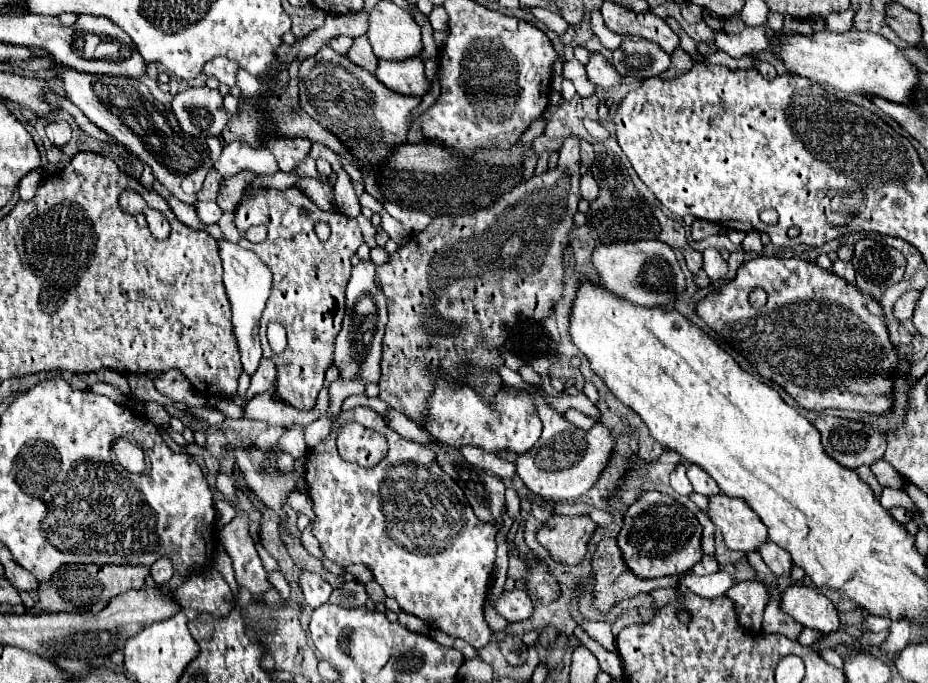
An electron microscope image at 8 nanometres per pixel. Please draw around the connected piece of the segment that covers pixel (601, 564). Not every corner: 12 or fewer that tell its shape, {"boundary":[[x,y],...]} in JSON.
{"boundary":[[613,537],[597,543],[593,605],[607,613],[617,601],[679,577],[639,579],[625,567]]}

